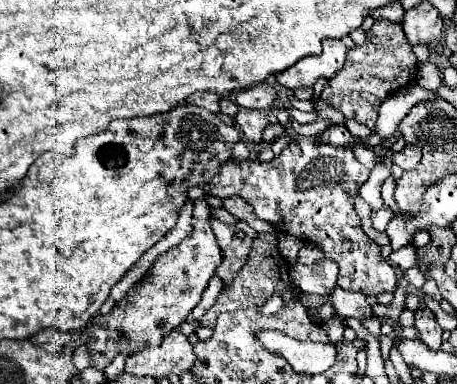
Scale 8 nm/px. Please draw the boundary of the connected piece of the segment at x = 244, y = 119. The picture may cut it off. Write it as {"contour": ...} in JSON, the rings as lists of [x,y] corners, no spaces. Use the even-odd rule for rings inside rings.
{"contour":[[[239,109],[239,113],[235,115],[235,123],[243,131],[243,135],[245,135],[247,141],[259,143],[263,129],[269,125],[269,119],[267,119],[267,111]]]}

